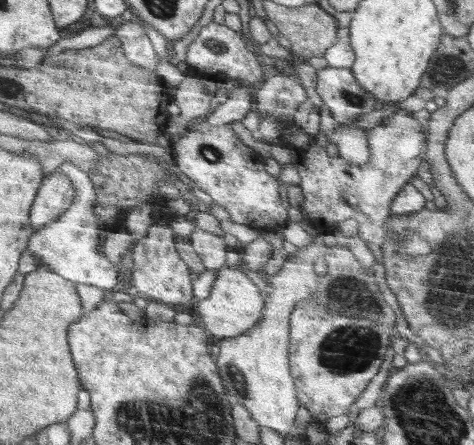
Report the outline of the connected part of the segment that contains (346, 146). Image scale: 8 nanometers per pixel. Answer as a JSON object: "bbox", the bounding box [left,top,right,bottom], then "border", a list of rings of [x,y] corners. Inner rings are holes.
{"bbox":[314,105,371,165],"border":[[[325,105],[320,107],[320,135],[314,137],[321,141],[330,141],[337,147],[337,153],[354,165],[363,165],[369,161],[371,152],[365,130],[355,124],[340,126]]]}

